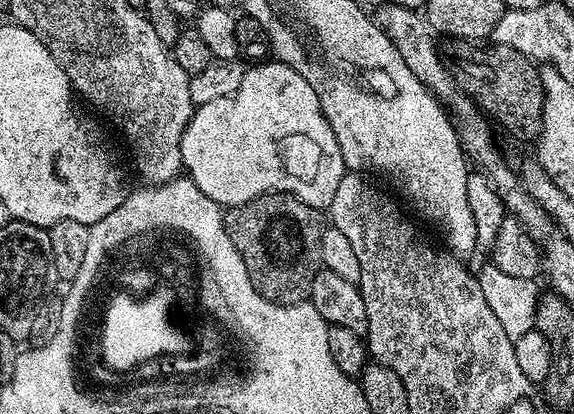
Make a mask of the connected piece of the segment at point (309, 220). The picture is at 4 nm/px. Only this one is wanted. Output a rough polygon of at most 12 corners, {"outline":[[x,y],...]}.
{"outline":[[292,195],[223,212],[254,289],[309,298],[326,226]]}

